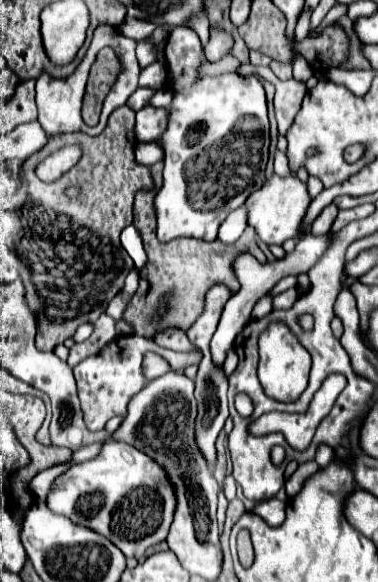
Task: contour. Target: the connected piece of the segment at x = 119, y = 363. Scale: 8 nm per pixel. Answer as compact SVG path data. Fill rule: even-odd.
M138 335L118 337L118 341L114 341L112 347L102 349L98 355L86 357L84 361L80 361L74 367L74 377L76 377L76 385L78 385L78 397L82 403L82 411L84 411L84 423L90 431L100 431L100 429L104 429L108 419L126 413L128 401L146 385L144 373L142 373L142 359L148 351L162 355L170 363L170 367L176 371L184 369L192 363L200 363L200 359L202 359L202 353L198 349L196 349L196 353L178 353L172 349L164 349L164 347L156 345L154 341L148 341Z

